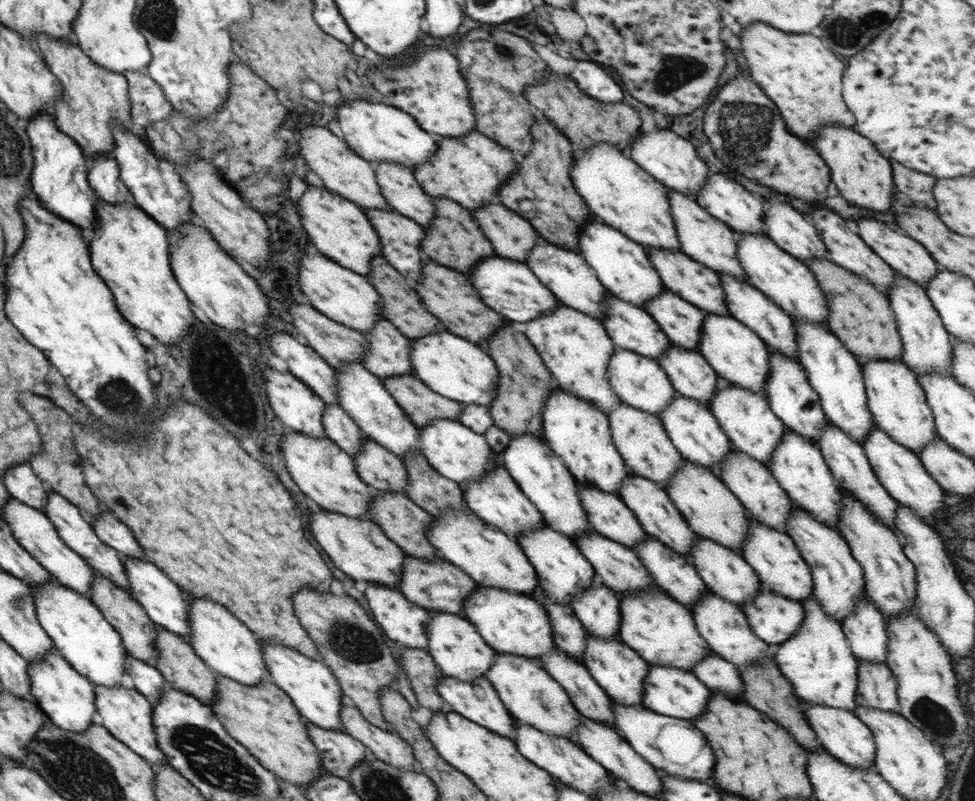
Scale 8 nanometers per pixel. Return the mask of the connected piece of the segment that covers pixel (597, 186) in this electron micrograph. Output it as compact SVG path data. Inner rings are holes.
M609 143L596 146L571 164L571 181L591 212L604 224L619 230L634 242L650 248L680 251L676 227L665 186L650 176L627 153Z

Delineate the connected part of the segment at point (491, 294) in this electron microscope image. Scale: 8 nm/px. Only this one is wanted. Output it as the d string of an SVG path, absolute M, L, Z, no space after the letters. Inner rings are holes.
M494 254L474 266L468 277L486 306L519 326L551 312L558 304L552 291L538 280L526 262Z

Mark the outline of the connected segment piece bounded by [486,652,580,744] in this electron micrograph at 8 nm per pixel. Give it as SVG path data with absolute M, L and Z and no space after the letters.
M496 652L495 661L486 677L517 722L529 724L553 737L564 737L577 744L575 728L579 721L579 711L572 704L564 687L543 669L540 662L512 653Z

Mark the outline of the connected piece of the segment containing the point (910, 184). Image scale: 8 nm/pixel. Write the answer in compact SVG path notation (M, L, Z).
M891 161L893 170L893 181L897 192L904 192L910 199L910 202L922 202L928 208L936 208L936 200L932 196L932 188L936 178L926 174L920 174L916 170L909 169L903 164Z

